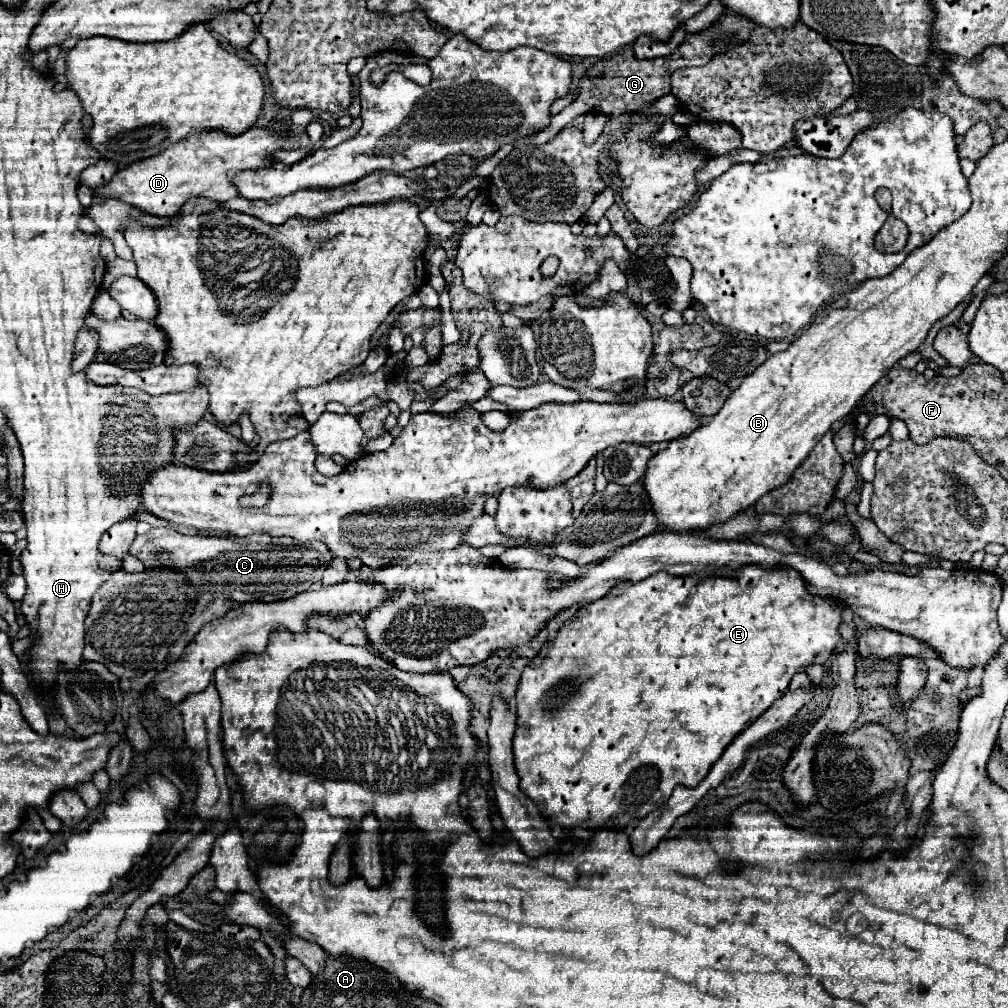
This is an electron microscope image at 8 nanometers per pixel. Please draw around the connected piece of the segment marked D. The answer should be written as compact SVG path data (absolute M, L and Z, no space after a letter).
M250 128L240 136L228 136L218 130L192 134L156 156L120 168L108 184L94 190L94 198L98 202L116 198L150 216L176 216L190 198L198 196L214 202L226 202L236 196L236 188L232 186L234 174L268 166L272 162L270 154L282 148L286 136L286 132L276 134L264 128Z

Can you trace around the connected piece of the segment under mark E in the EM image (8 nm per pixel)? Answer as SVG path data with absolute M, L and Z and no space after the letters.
M744 566L744 570L738 570L736 578L706 578L706 580L698 580L698 578L672 578L670 574L652 574L648 576L644 582L624 582L624 586L616 586L616 590L610 590L610 594L606 594L604 598L590 602L586 606L582 606L576 616L568 622L564 622L564 626L558 630L556 638L552 642L548 642L538 654L536 658L524 668L522 672L522 680L520 686L516 690L516 712L518 712L518 722L516 722L516 736L514 736L514 744L512 744L512 752L514 752L514 766L516 766L516 774L520 778L520 790L524 790L524 794L528 794L528 798L538 806L540 814L546 818L556 818L556 816L566 816L566 830L574 830L574 828L584 828L584 830L600 830L604 826L608 826L608 830L624 830L628 826L630 820L642 820L644 816L648 816L652 810L658 810L660 806L664 806L664 802L668 802L674 786L682 784L686 788L694 788L698 786L698 782L708 774L710 766L722 756L722 752L726 750L726 746L750 724L754 722L758 716L762 716L774 702L776 698L782 698L784 692L788 690L788 684L792 680L792 676L800 670L804 670L810 664L824 664L830 660L832 652L836 650L836 646L840 644L840 634L838 634L838 626L842 622L842 606L836 600L830 598L820 598L820 596L812 596L806 592L804 580L800 578L800 574L796 570L784 570L784 568L774 568L774 570L766 570L760 566Z

